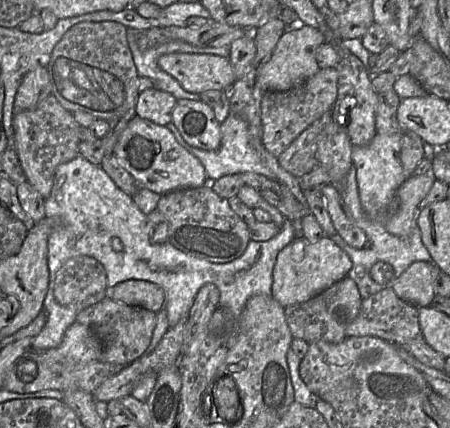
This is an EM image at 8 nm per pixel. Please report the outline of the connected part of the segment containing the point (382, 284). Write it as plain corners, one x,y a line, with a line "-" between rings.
353,165
347,173
341,187
336,187
341,197
350,209
351,214
357,225
362,228
367,235
367,243
364,248
356,249
346,243
346,241
336,233
329,237
341,249
343,249
352,261
352,268
347,277
355,281
358,286
362,300
386,288
392,288
401,274
416,261
433,262
432,257
424,245
421,232
418,226
414,227
412,232
406,237
398,237
389,233
385,229
387,219
392,216
399,207
398,195
395,195
387,207
387,211
379,218
370,218
362,209
358,185
356,180
356,167

